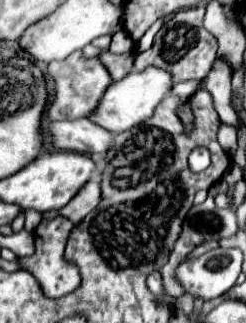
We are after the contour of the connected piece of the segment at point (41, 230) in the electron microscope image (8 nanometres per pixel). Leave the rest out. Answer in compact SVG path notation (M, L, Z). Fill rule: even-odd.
M55 218L55 220L41 220L41 224L35 228L33 232L33 238L35 238L35 252L31 256L23 256L23 258L17 258L19 266L25 268L27 272L31 272L43 294L47 298L59 298L59 296L65 296L69 292L73 292L75 288L79 288L81 284L81 276L79 274L78 267L71 262L65 260L65 244L67 244L67 238L71 234L71 228L75 224L67 218Z

